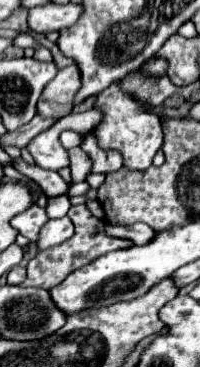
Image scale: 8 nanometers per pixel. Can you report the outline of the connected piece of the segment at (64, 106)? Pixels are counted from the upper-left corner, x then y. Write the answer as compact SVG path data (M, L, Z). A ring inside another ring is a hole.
M69 65L57 73L57 77L43 89L39 97L37 113L45 117L65 117L73 111L73 97L81 87L77 65Z

